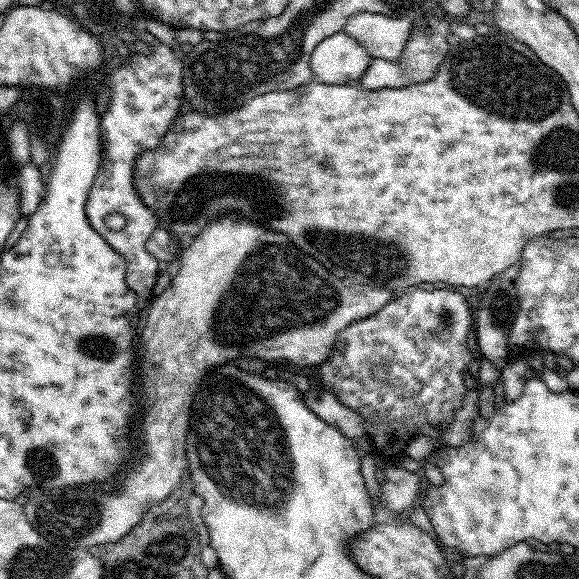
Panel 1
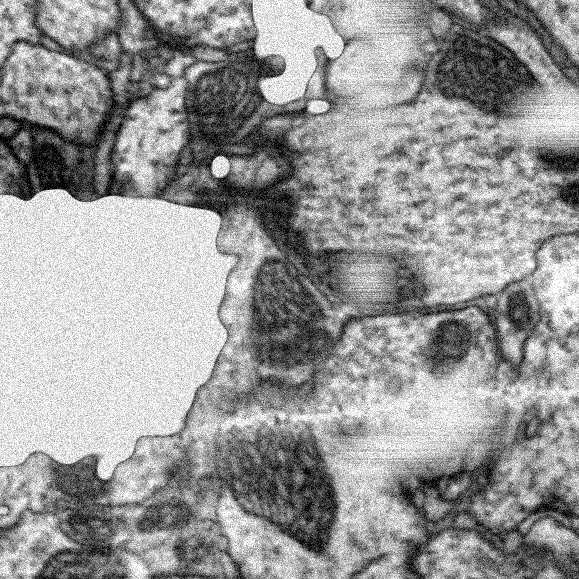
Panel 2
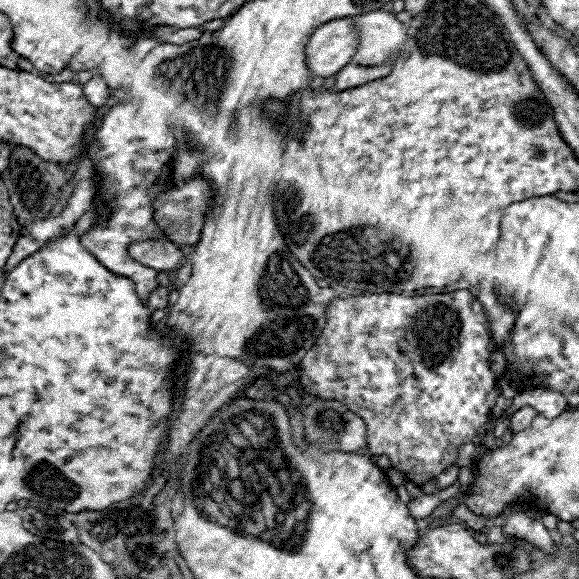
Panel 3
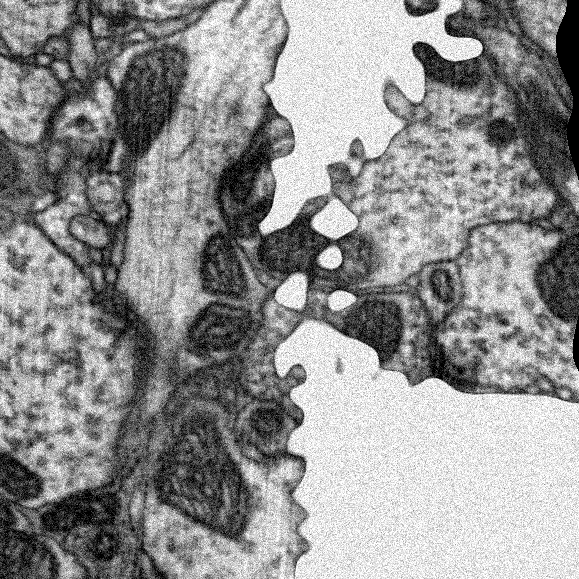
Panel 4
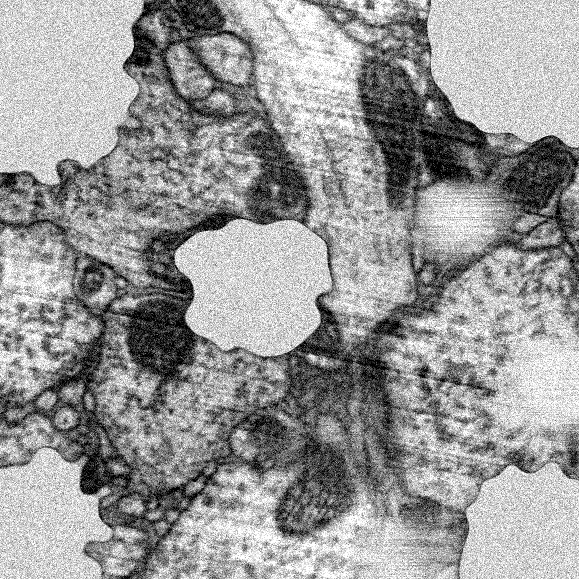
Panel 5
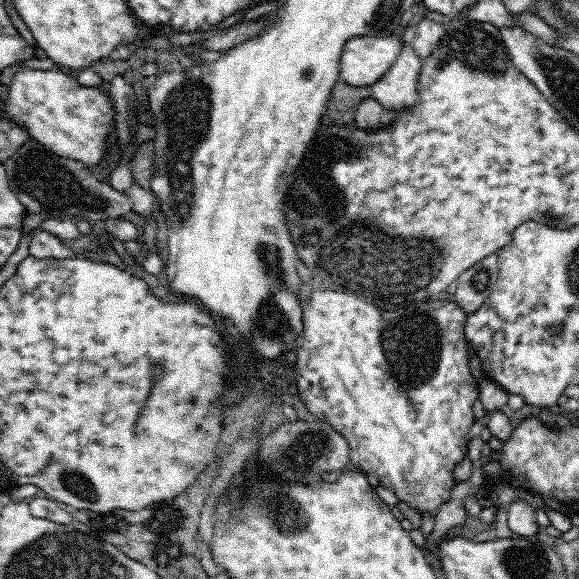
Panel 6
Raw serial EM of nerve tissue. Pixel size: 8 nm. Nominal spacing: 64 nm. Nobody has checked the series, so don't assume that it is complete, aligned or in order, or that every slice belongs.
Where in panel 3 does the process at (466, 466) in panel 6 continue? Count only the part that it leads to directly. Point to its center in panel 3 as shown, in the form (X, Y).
(449, 478)

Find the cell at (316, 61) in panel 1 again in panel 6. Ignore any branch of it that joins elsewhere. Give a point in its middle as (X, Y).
(365, 61)

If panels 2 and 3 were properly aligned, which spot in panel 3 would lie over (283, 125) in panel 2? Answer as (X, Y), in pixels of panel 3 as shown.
(260, 109)

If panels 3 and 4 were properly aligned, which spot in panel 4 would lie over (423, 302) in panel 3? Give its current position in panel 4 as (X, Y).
(367, 301)

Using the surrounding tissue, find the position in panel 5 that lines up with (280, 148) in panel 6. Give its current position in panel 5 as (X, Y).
(303, 143)

